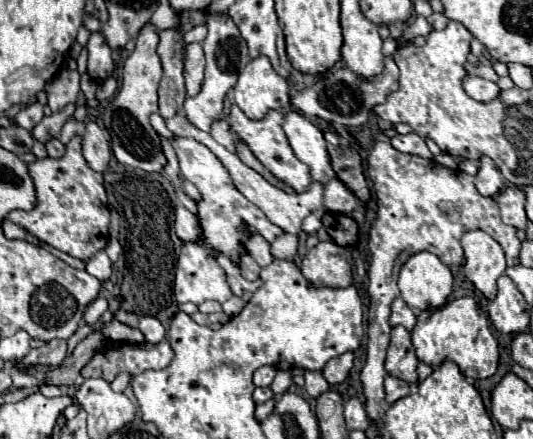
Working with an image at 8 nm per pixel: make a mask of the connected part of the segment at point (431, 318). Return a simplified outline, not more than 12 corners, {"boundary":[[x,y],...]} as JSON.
{"boundary":[[471,296],[417,316],[417,358],[465,378],[497,372],[499,348]]}

